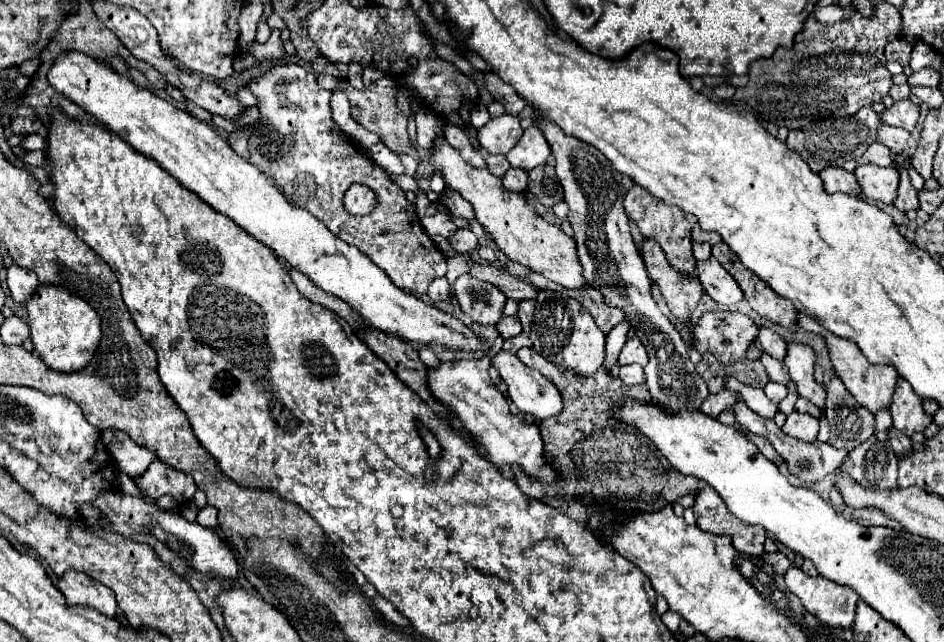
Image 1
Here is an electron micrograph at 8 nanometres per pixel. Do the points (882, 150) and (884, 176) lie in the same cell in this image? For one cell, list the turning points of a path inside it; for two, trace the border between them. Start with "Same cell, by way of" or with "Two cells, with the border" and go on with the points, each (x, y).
Two cells, with the border (857, 165), (872, 164), (877, 165), (878, 167), (893, 166)

